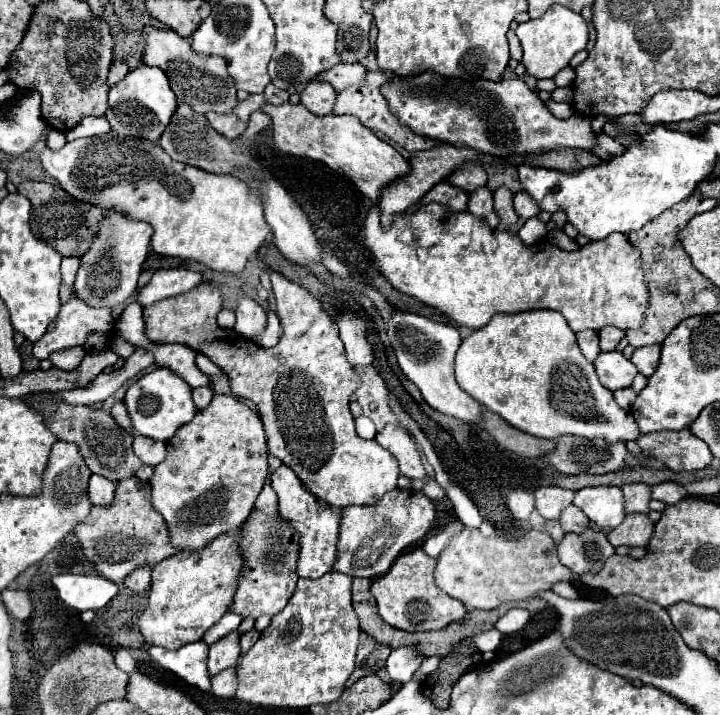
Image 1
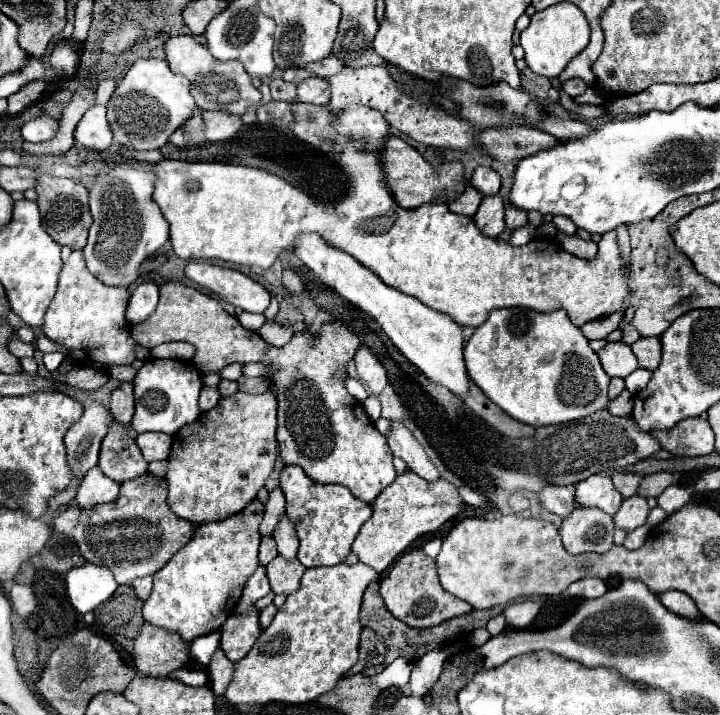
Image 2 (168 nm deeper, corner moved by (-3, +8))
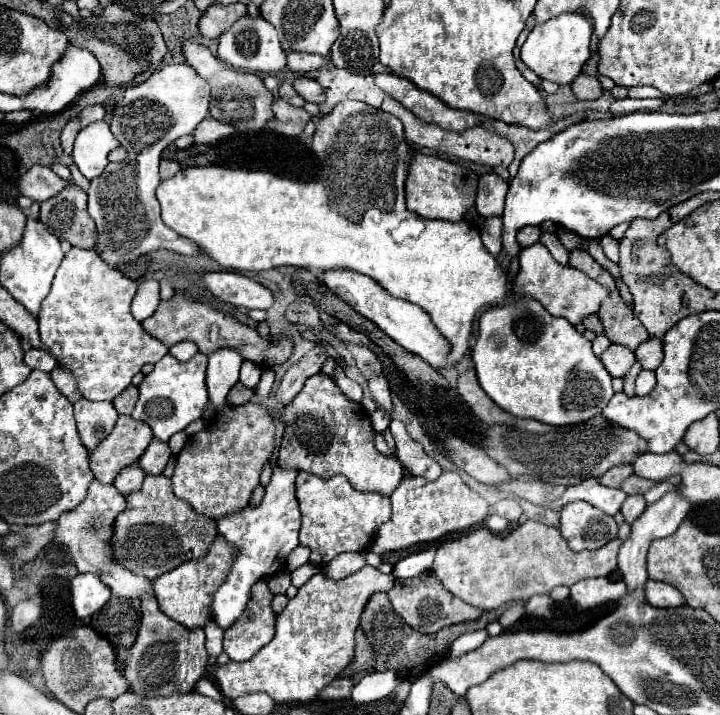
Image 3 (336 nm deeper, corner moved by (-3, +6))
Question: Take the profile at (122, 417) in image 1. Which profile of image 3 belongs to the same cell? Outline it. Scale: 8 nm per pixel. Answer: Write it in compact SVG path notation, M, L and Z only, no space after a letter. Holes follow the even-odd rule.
M129 385L117 399L113 399L113 405L115 405L117 413L119 413L119 415L131 415L131 413L133 413L133 407L135 407L135 403L137 403L137 397L139 397L137 387Z

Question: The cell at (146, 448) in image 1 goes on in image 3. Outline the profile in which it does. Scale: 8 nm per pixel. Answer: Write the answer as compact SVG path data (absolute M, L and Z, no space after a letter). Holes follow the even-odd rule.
M153 437L153 441L145 449L145 453L139 457L139 465L147 475L161 475L169 457L171 457L171 451L169 451L167 443Z

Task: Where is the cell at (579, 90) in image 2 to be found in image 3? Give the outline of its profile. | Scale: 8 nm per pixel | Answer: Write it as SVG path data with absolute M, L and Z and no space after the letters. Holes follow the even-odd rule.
M589 75L575 77L575 81L571 83L571 89L573 89L577 99L597 99L603 93L597 79L589 77Z

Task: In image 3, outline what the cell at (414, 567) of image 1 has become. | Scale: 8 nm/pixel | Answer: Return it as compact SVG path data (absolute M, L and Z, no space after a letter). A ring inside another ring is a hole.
M425 571L411 579L397 579L393 589L389 591L389 601L391 601L393 609L405 619L405 623L421 633L437 633L439 629L443 629L447 625L461 623L461 621L473 621L473 619L481 617L481 613L483 613L483 611L467 605L465 601L453 597L447 589L443 589L441 581L437 579L437 575L433 571Z

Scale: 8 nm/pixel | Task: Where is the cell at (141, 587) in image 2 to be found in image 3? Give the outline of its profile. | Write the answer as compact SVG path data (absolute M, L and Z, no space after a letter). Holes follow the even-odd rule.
M151 593L141 595L141 627L135 645L129 649L125 665L125 677L131 683L131 691L143 697L159 697L175 691L189 693L197 679L203 677L207 667L205 633L203 629L185 629L181 623L169 619L159 611L157 599Z

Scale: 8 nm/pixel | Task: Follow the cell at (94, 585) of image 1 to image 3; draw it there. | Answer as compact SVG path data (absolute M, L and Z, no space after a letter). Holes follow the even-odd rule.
M79 573L71 579L71 601L79 619L97 613L111 597L111 589L95 573Z

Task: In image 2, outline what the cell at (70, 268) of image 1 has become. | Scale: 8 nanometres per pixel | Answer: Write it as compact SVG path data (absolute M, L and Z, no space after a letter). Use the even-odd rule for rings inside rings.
M73 251L63 265L57 293L45 313L41 329L51 341L69 349L79 364L109 373L113 365L131 365L137 359L137 343L125 319L129 297L131 291L127 287L109 287L101 283L89 273L83 251Z

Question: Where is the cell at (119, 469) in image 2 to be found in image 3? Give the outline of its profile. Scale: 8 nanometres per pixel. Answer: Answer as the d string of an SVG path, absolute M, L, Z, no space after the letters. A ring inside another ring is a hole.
M135 463L135 465L129 465L129 467L121 469L121 473L115 477L113 485L117 487L119 493L129 495L131 491L137 491L141 487L143 479L145 479L145 471Z

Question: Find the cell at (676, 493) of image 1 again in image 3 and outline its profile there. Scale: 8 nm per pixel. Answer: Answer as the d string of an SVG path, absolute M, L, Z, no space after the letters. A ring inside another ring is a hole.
M631 475L631 477L627 477L627 479L623 481L621 489L623 489L627 495L645 495L653 485L657 485L657 481Z

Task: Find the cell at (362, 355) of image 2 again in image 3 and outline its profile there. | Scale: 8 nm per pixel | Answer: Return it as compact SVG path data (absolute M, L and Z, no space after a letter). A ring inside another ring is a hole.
M381 373L381 375L371 375L367 379L369 383L369 391L371 391L371 397L373 401L383 409L383 411L391 411L391 393L389 393L389 383L387 383L387 377Z

